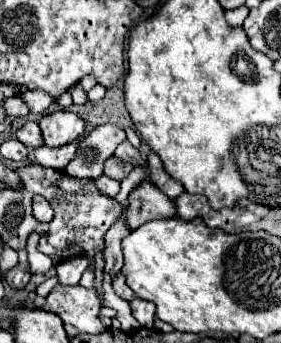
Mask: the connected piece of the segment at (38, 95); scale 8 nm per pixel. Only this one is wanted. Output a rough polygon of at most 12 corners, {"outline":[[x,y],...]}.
{"outline":[[46,92],[20,94],[30,114],[42,114],[54,100]]}

